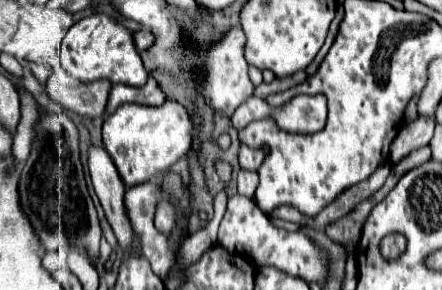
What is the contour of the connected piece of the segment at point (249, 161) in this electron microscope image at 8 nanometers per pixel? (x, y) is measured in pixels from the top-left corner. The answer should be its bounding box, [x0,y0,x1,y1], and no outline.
[239,145,267,171]

